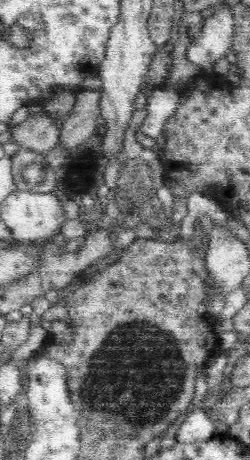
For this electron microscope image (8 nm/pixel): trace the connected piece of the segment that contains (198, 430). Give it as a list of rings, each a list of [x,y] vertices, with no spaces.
[[[195,407],[185,416],[175,435],[177,443],[188,444],[188,442],[208,440],[216,433],[213,420],[202,408]]]

